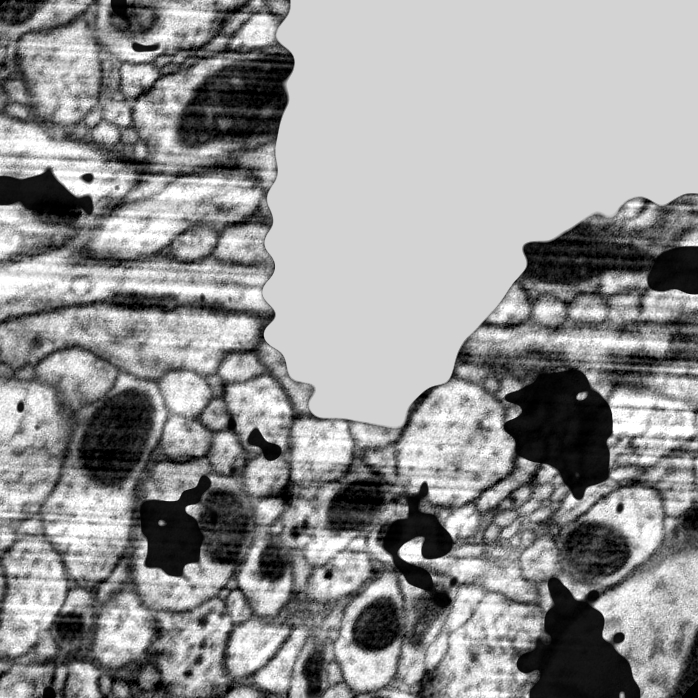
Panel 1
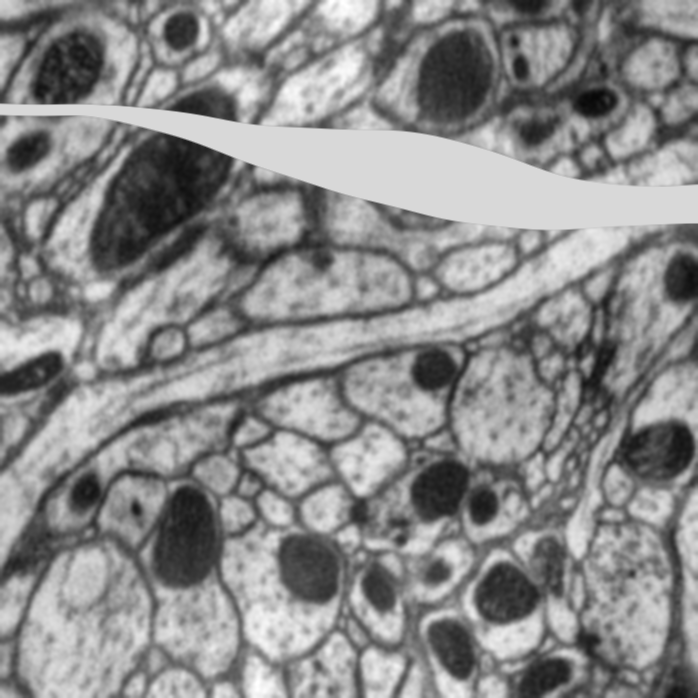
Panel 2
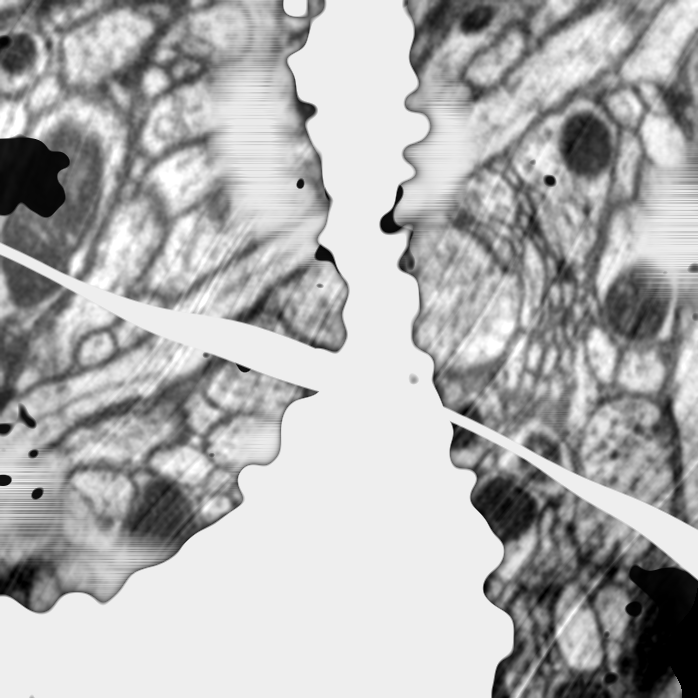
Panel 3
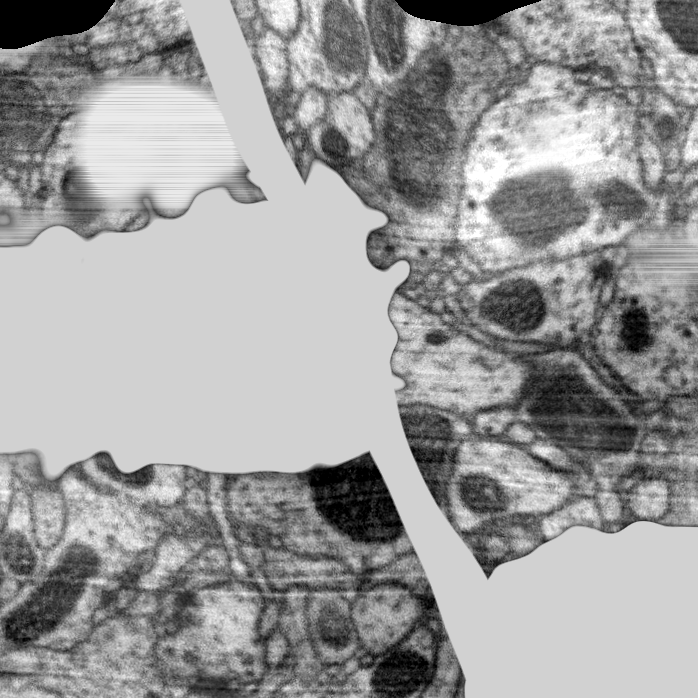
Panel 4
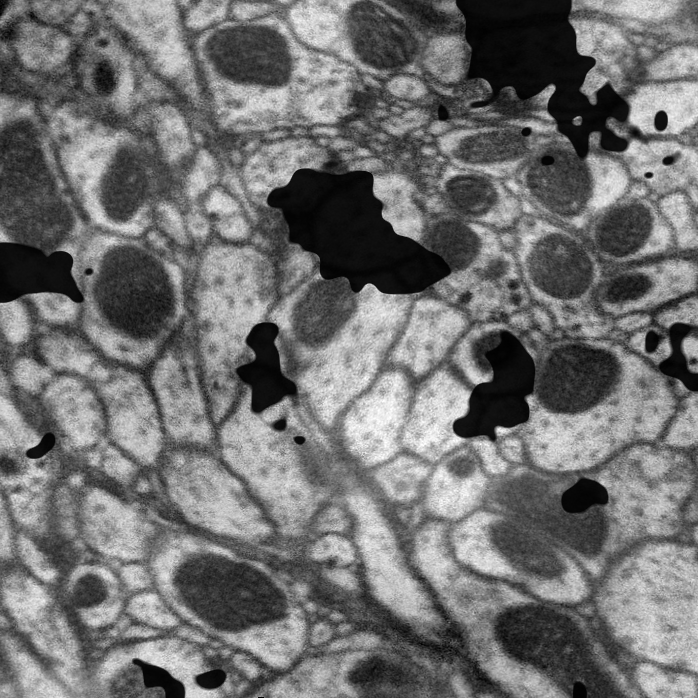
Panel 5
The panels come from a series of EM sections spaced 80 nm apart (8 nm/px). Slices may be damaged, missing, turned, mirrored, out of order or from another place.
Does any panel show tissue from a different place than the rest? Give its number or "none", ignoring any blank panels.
4

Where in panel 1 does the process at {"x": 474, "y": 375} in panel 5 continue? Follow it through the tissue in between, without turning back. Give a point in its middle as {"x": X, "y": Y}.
{"x": 270, "y": 473}

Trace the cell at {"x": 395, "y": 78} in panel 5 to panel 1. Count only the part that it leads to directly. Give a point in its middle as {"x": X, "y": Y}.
{"x": 540, "y": 561}

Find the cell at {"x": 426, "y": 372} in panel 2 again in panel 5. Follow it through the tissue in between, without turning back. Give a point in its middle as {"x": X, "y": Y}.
{"x": 342, "y": 333}

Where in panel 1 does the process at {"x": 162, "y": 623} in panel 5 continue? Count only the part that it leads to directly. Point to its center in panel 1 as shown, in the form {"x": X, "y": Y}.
{"x": 263, "y": 30}

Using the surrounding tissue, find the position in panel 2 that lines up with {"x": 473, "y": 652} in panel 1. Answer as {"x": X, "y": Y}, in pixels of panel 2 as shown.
{"x": 612, "y": 580}

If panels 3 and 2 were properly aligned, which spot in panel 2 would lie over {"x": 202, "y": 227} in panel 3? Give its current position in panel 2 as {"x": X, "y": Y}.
{"x": 301, "y": 273}

